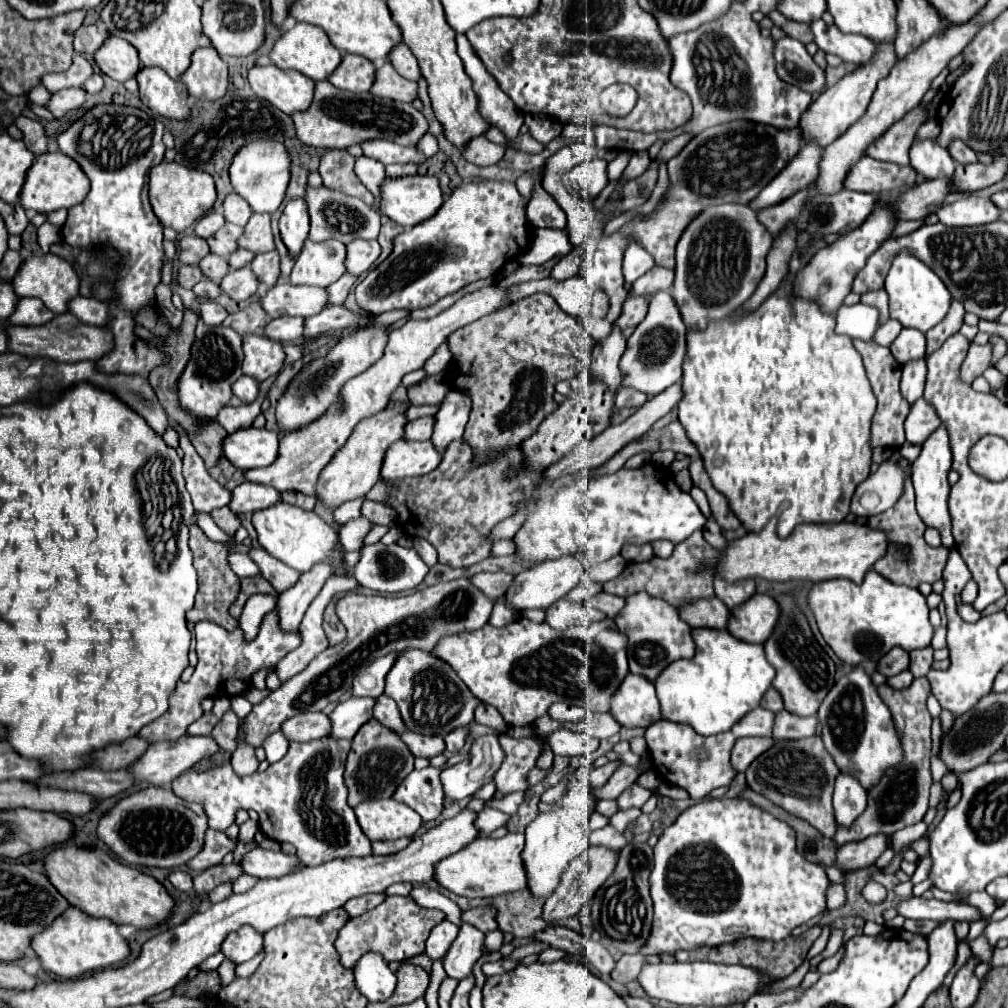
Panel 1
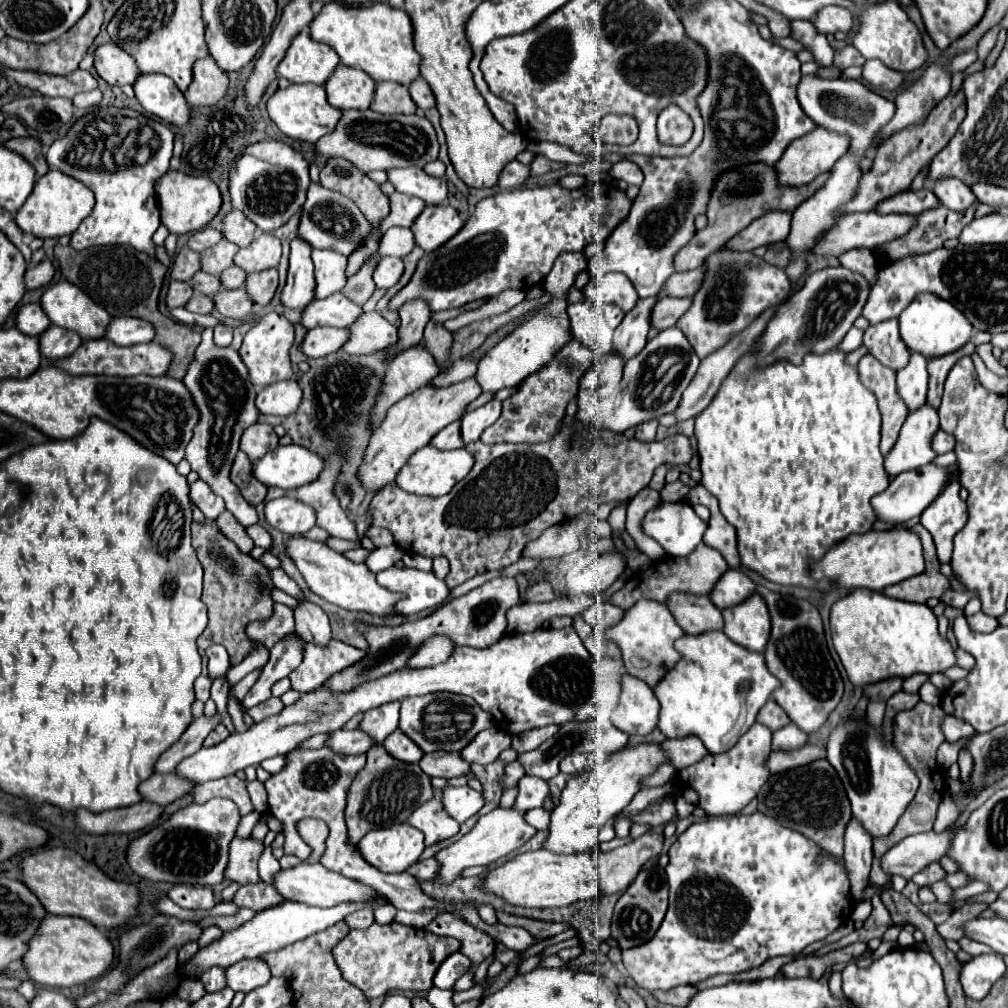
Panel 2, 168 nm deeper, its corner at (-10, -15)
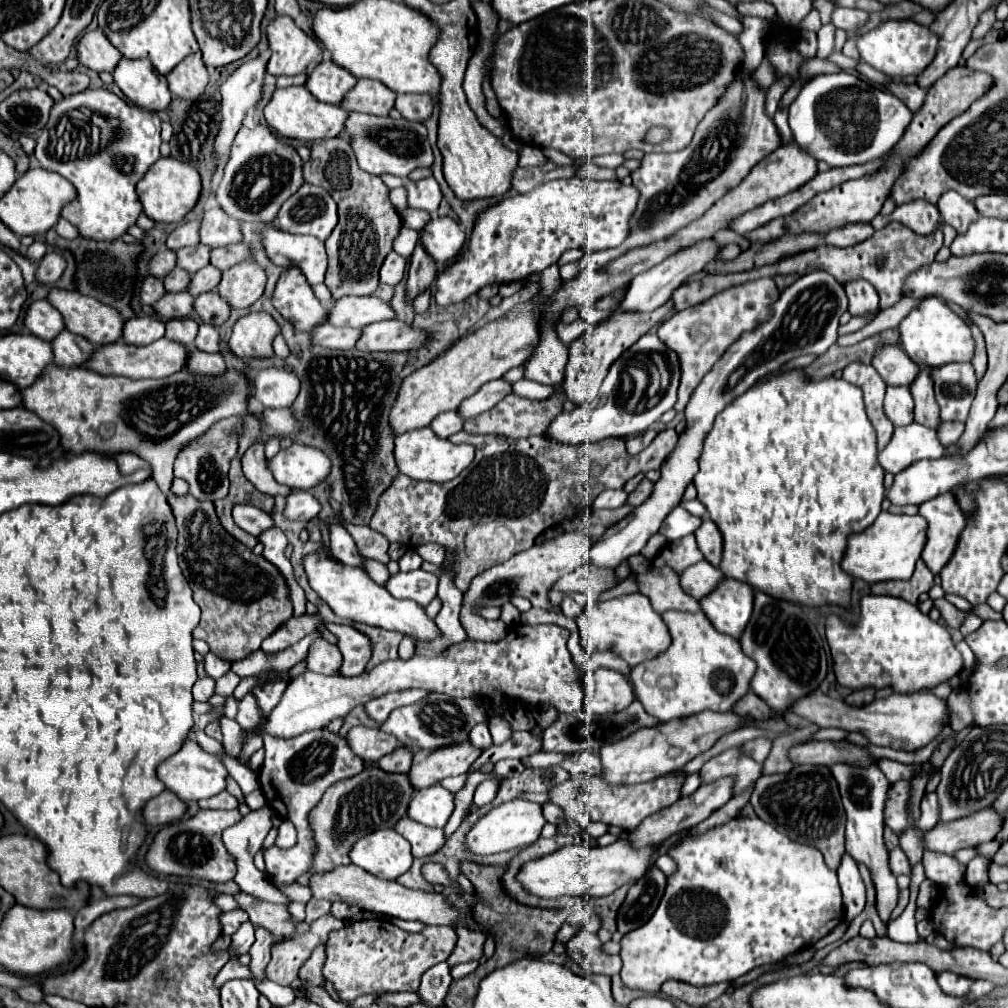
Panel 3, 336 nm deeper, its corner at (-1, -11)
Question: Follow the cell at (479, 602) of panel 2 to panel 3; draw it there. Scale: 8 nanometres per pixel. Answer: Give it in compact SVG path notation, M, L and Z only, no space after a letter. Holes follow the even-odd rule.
M583 527L579 531L573 533L563 533L555 539L549 539L541 545L533 545L527 551L521 551L517 555L513 555L509 561L493 565L491 569L483 571L481 575L477 575L469 587L469 591L463 595L463 609L461 609L461 625L467 631L467 637L473 641L499 641L503 639L503 635L507 635L507 625L501 621L487 621L479 615L473 613L475 605L503 605L505 597L527 597L533 607L543 607L543 609L551 609L549 601L547 601L547 593L551 591L553 583L557 579L561 579L563 575L575 571L579 565L587 563L587 555L591 551L591 547L595 545L595 541L589 535L589 529Z

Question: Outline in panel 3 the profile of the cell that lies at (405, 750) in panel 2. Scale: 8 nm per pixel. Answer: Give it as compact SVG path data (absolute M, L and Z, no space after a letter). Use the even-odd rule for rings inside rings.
M399 749L393 755L385 755L383 759L379 759L377 767L387 771L387 773L407 773L409 767L411 767L411 761L413 761L411 751Z

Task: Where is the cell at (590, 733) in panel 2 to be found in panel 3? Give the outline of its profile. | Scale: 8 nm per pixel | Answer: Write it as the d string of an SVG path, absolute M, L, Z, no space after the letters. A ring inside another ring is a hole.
M635 699L627 711L611 713L611 715L595 715L587 717L585 713L573 713L573 715L559 715L559 719L543 731L543 751L557 751L557 753L579 753L587 749L599 749L601 745L607 745L617 739L625 739L627 735L643 729L643 727L655 727L657 719L651 719L647 711L643 711L643 705Z

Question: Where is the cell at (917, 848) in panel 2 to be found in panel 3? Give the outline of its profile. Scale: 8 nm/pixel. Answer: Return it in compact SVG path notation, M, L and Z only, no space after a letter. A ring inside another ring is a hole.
M983 809L951 823L939 823L925 833L925 849L953 855L959 849L993 841L1003 821L1005 819L999 819L995 811Z

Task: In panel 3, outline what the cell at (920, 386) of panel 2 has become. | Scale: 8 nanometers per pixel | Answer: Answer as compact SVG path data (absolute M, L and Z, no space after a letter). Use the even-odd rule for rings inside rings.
M887 387L883 411L895 427L913 423L913 397L909 387Z

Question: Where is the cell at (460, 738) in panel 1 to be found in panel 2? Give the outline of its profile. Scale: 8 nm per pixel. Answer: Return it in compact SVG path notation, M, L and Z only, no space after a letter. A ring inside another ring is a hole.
M490 727L480 731L462 751L462 759L468 763L488 765L498 759L498 755L510 747L510 735L500 731L498 727Z

